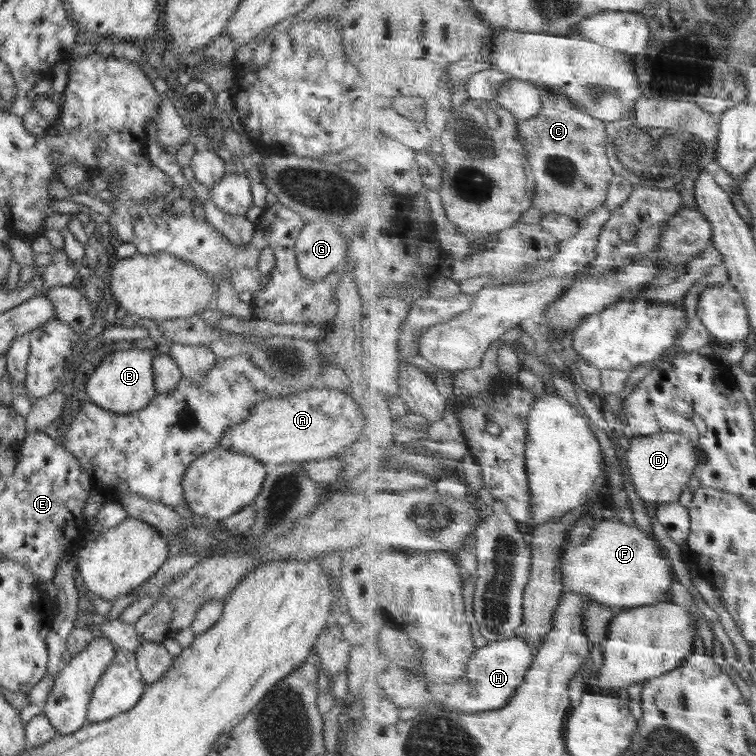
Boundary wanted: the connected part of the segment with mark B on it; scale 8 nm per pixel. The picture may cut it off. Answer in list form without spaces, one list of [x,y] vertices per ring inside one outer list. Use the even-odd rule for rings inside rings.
[[[123,345],[118,352],[102,358],[85,384],[92,403],[115,413],[132,413],[144,408],[156,396],[152,360],[157,352]]]

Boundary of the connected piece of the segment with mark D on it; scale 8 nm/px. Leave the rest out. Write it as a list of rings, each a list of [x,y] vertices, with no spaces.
[[[666,431],[655,435],[634,437],[630,441],[630,445],[631,449],[627,454],[628,467],[630,467],[637,494],[648,503],[656,503],[656,506],[678,502],[680,496],[684,494],[684,490],[688,489],[692,476],[696,474],[696,468],[703,464],[700,443],[684,433]]]

